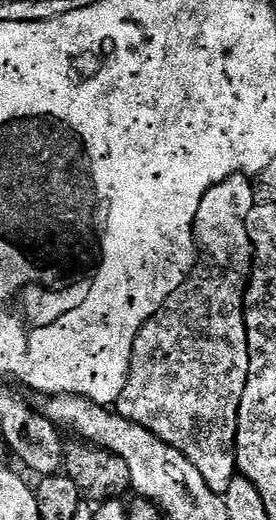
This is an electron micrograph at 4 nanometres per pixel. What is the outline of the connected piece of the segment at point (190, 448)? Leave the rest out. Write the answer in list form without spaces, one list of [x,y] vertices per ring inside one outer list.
[[[243,173],[228,177],[203,195],[193,228],[193,236],[197,238],[197,260],[193,262],[193,270],[137,333],[127,383],[115,406],[116,412],[131,423],[151,431],[163,439],[163,443],[187,455],[187,459],[199,467],[203,483],[222,495],[239,473],[237,416],[249,378],[245,286],[249,284],[249,270],[253,267],[253,240],[247,231],[247,219],[254,204],[253,182]]]

